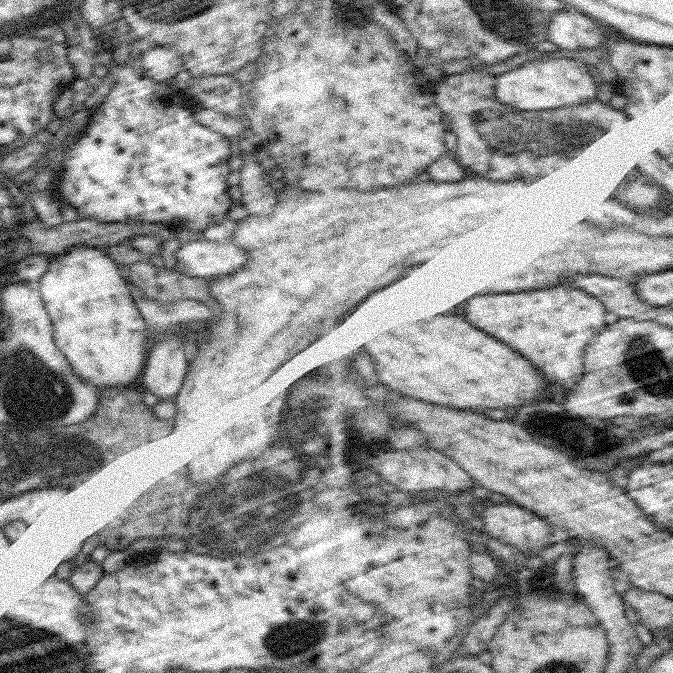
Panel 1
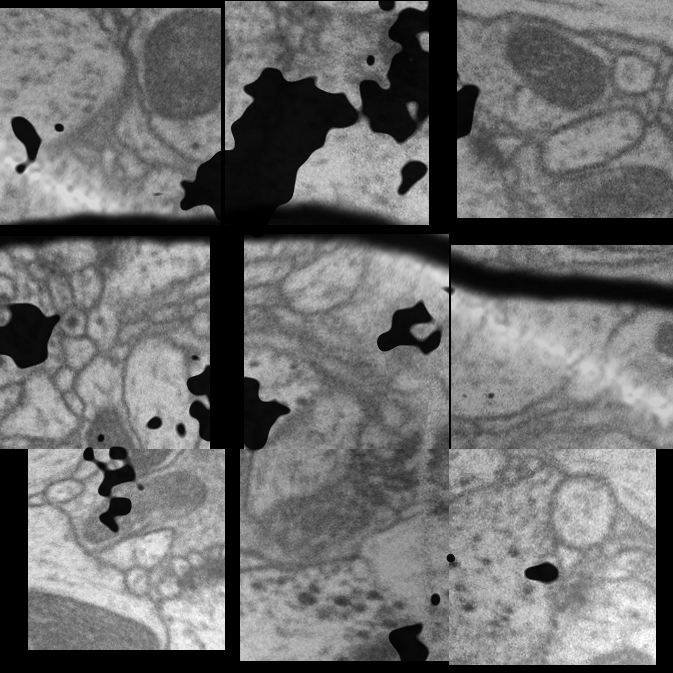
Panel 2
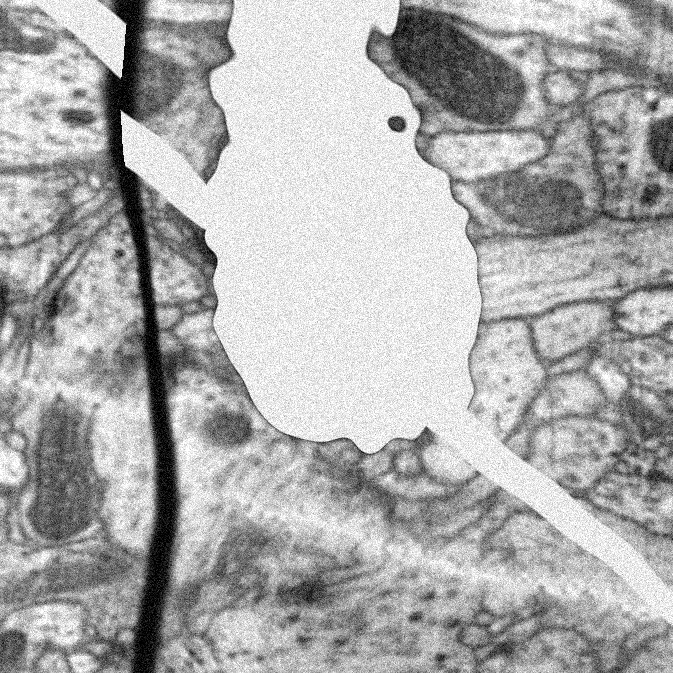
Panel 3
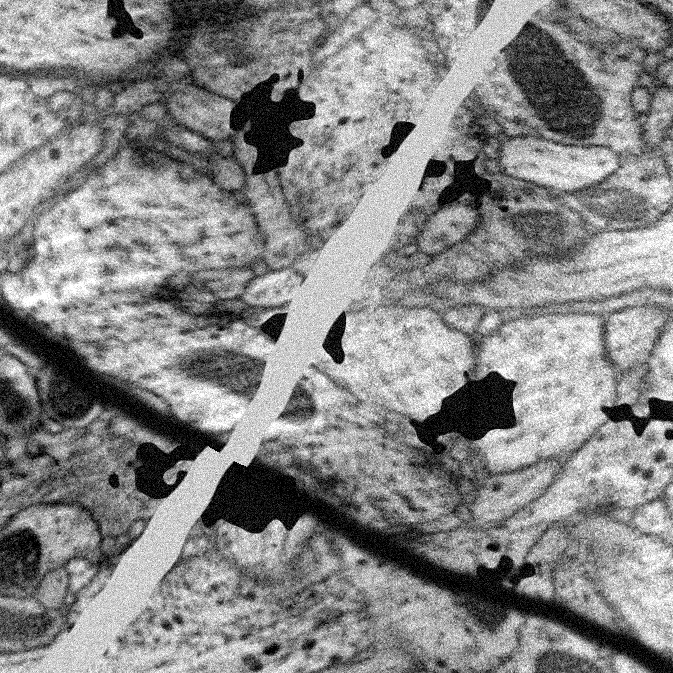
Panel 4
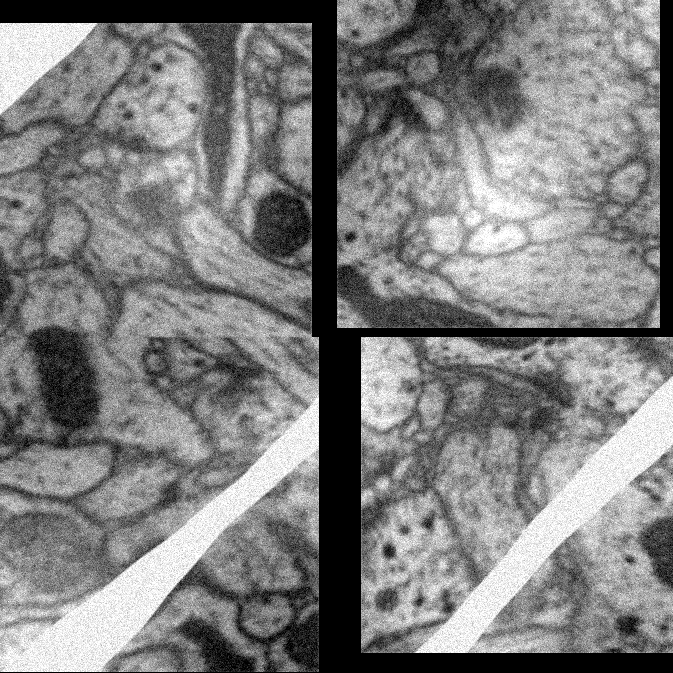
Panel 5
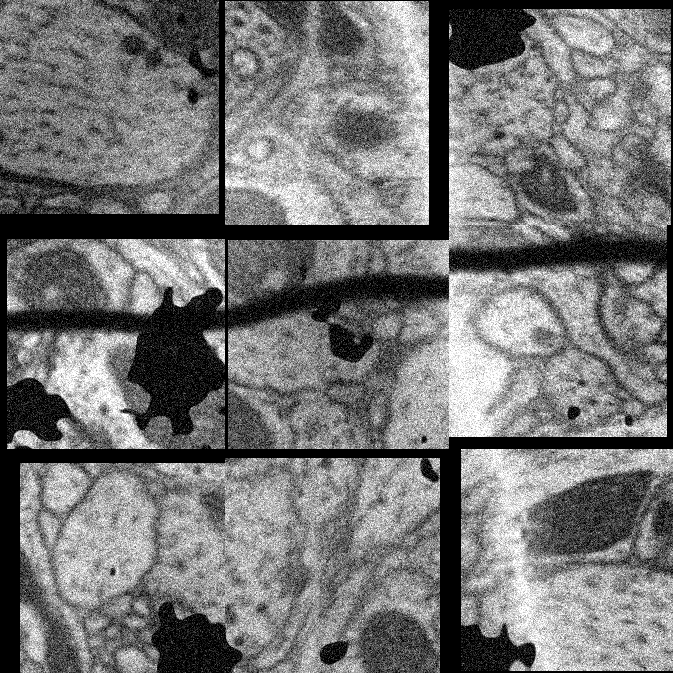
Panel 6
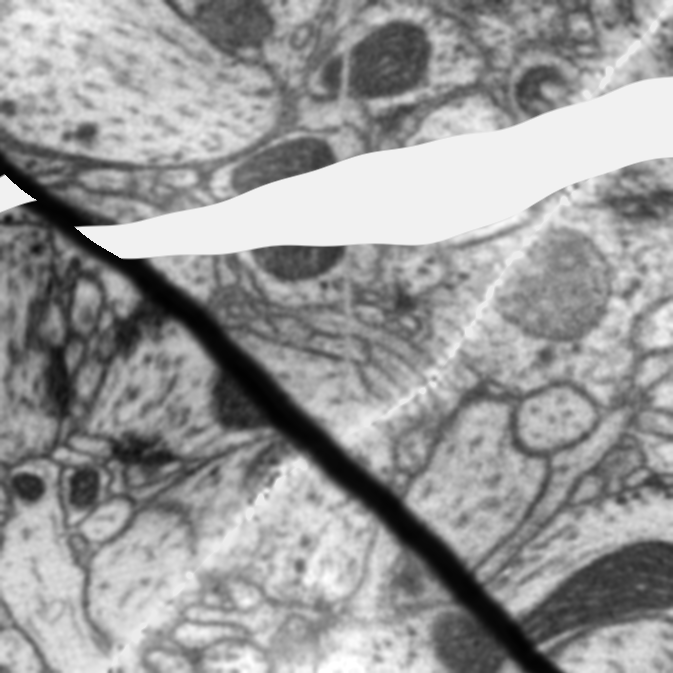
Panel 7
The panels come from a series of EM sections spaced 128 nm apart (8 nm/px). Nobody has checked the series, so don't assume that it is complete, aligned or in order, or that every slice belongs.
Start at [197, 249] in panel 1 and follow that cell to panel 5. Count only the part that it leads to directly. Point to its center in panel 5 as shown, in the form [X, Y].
[491, 239]

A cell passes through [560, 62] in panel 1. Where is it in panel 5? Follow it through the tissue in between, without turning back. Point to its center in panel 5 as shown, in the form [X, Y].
[44, 471]

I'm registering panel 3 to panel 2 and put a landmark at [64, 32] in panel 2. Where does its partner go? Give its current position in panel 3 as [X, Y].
[38, 71]

